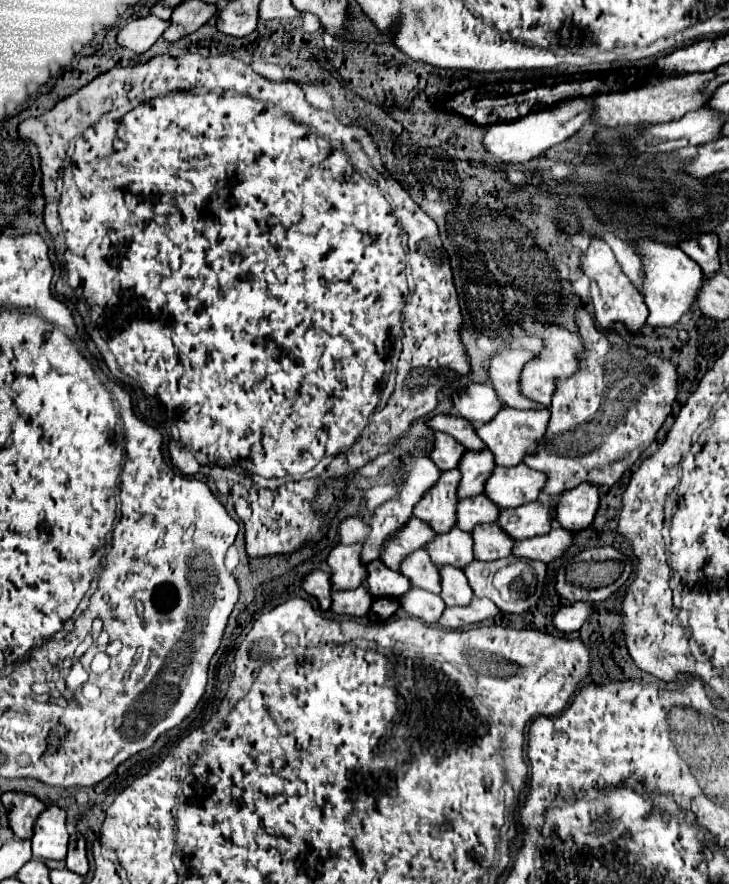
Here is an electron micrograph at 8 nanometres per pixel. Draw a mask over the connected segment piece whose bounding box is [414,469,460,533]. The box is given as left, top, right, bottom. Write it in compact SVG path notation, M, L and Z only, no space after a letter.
M452 469L442 473L438 483L424 495L416 505L414 515L428 521L438 533L448 533L456 527L456 485L460 481L460 471Z

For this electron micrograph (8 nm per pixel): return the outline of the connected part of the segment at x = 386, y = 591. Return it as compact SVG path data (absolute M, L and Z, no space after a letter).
M380 559L368 565L366 583L374 597L400 597L400 593L408 593L408 589L412 589L412 583L404 575L388 569Z

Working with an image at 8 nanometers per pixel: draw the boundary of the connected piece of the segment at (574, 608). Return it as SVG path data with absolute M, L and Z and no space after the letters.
M576 601L572 605L562 607L556 613L554 625L562 633L572 633L572 631L578 631L582 627L582 623L588 617L592 617L592 613L594 613L594 605L592 603L588 603L588 601Z

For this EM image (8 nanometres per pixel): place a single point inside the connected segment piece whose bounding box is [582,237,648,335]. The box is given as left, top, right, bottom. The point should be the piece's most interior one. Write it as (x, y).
(616, 300)

